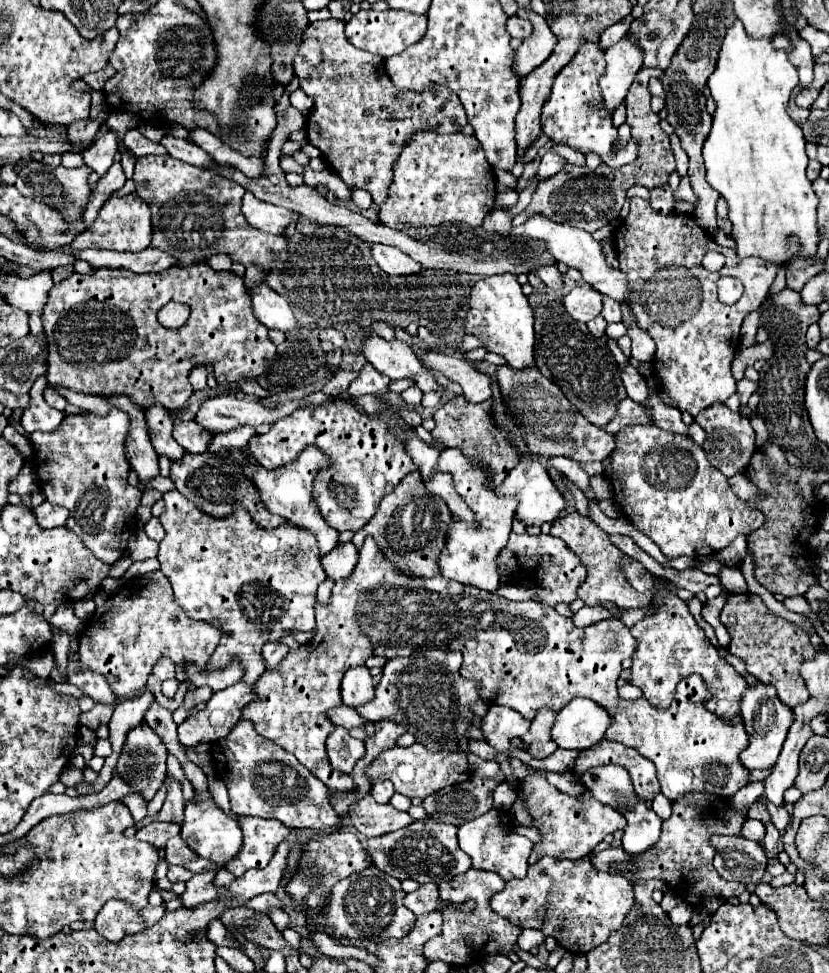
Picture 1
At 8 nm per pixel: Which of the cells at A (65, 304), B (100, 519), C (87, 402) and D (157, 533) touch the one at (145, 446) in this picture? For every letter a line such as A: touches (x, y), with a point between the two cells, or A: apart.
A: touches (126, 397)
B: touches (126, 434)
C: touches (107, 401)
D: apart

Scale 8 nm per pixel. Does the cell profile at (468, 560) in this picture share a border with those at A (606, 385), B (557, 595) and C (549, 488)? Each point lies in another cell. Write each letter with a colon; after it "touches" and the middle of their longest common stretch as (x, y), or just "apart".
A: apart
B: touches (501, 551)
C: touches (508, 496)

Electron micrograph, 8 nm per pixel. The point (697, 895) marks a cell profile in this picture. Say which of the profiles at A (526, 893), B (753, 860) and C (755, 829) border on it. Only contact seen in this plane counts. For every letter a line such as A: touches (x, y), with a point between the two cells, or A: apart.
A: touches (608, 871)
B: touches (716, 854)
C: touches (742, 826)

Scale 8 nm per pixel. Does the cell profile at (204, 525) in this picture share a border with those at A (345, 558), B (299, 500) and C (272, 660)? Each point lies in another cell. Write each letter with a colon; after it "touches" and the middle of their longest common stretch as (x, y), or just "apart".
A: touches (323, 567)
B: touches (307, 530)
C: touches (261, 652)

